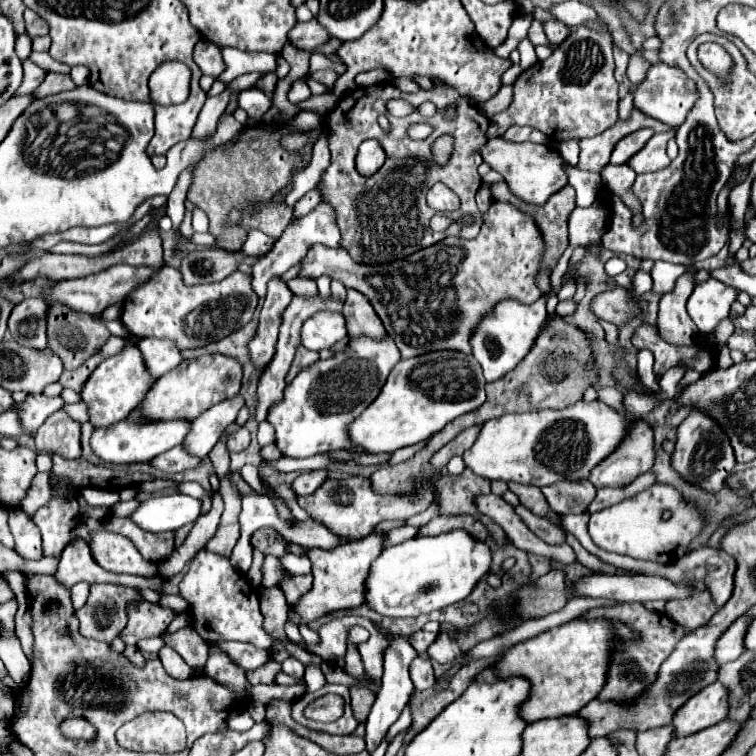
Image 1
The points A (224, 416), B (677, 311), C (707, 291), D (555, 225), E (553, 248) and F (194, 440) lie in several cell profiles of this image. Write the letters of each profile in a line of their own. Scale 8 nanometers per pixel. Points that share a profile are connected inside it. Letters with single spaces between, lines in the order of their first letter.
A F
B
C
D E

